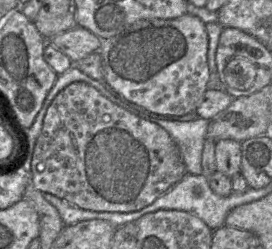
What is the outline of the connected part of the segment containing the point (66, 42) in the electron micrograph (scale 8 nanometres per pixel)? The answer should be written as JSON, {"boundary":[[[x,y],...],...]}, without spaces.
{"boundary":[[[79,26],[46,40],[73,63],[98,51],[102,42],[99,37]]]}

